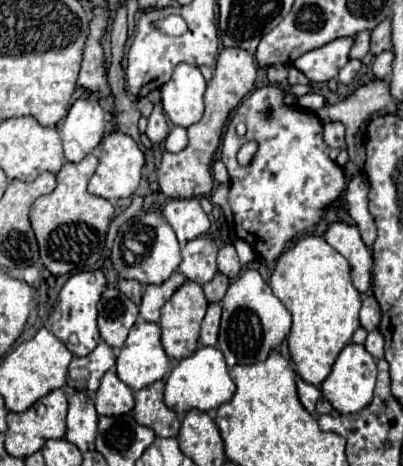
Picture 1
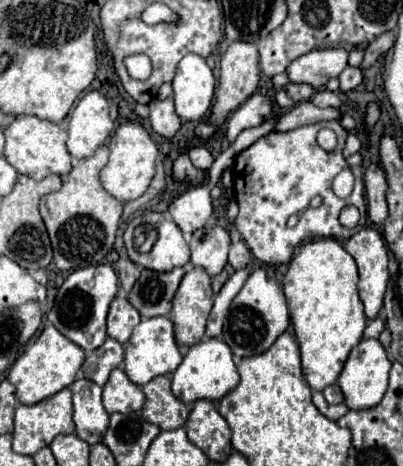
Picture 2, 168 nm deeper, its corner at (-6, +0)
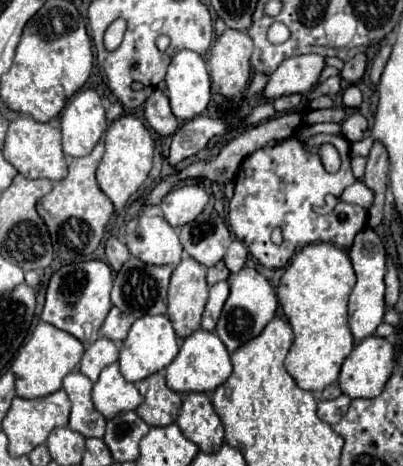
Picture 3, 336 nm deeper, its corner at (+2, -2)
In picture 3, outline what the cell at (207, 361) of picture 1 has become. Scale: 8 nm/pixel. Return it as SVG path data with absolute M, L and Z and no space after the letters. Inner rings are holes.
M200 328L184 340L178 356L168 364L166 382L168 382L168 388L176 390L178 394L212 392L220 384L226 382L230 372L232 372L232 364L230 364L230 354L224 346L224 342L214 332L208 332L208 330Z

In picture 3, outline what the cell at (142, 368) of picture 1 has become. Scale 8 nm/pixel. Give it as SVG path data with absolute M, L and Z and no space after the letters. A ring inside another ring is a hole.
M166 314L142 316L132 324L126 340L122 342L118 364L120 364L122 376L128 382L140 382L146 376L166 368L176 358L176 354L178 354L178 342L176 342L176 334L174 334L170 318Z

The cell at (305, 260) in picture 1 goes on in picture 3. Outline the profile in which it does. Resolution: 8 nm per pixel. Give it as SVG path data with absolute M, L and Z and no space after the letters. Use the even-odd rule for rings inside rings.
M334 244L304 246L286 266L280 278L278 300L294 330L294 344L284 360L288 374L302 390L322 392L338 380L342 362L352 352L348 334L348 296L356 284L356 274L348 254Z

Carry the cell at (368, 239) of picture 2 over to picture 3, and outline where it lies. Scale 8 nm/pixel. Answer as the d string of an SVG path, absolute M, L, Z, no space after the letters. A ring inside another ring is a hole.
M364 228L360 234L356 234L356 242L350 250L350 260L356 272L356 286L350 294L350 304L348 304L348 326L354 334L354 342L364 340L366 336L372 336L378 328L378 324L384 318L384 274L386 274L386 252L382 246L382 240L378 238L378 234L372 228Z

